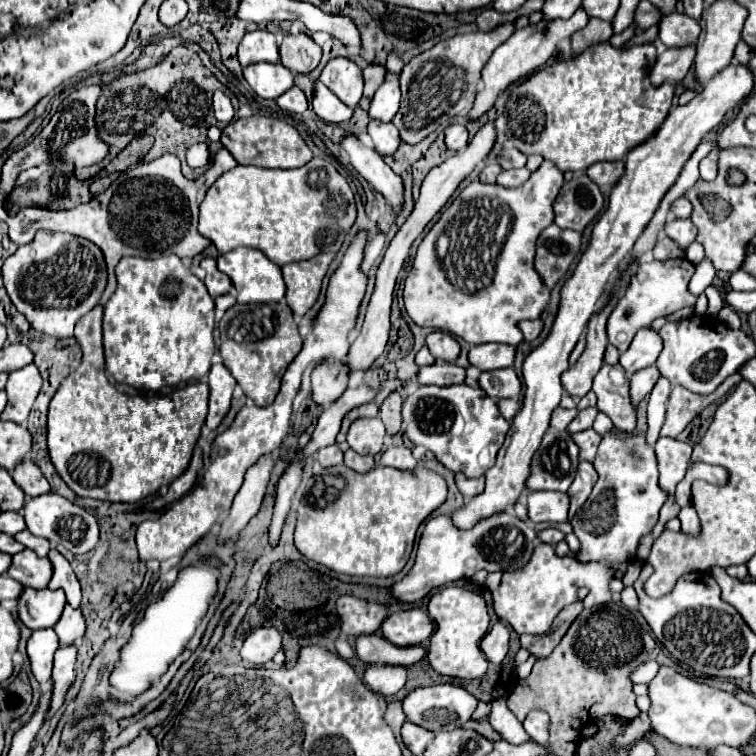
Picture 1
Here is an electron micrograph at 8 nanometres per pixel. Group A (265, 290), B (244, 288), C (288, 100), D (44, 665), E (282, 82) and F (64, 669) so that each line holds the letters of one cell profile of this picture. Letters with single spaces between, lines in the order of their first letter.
A B
C
D
E
F

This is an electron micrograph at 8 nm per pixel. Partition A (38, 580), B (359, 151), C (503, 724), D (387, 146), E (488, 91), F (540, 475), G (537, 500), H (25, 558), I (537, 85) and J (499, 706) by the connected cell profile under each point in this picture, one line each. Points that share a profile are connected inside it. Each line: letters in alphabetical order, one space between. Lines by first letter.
A H
B
C J
D
E
F
G
I

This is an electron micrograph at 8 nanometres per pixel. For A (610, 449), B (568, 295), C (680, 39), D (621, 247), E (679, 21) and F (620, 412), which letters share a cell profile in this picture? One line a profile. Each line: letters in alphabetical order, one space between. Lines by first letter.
A
B D
C E
F

